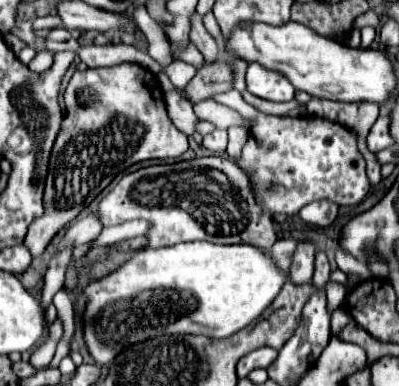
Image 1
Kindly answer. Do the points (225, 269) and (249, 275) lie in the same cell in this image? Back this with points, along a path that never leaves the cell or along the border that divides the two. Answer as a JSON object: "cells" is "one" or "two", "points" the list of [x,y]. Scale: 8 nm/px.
{"cells":"one","points":[[237,269]]}

